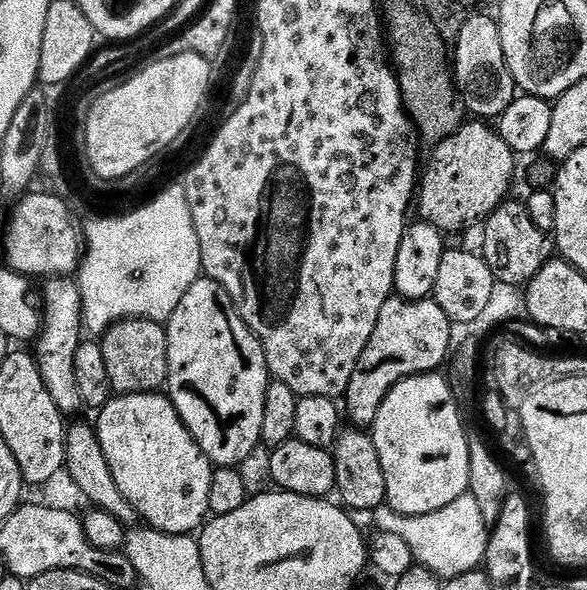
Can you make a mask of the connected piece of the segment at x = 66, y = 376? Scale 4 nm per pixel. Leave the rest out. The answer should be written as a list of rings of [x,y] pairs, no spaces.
[[[50,276],[45,282],[46,291],[42,290],[40,294],[44,313],[41,315],[40,337],[36,342],[36,357],[44,376],[44,384],[48,392],[52,392],[52,400],[56,400],[63,415],[70,416],[77,412],[78,405],[82,402],[82,394],[78,391],[78,374],[74,371],[74,353],[82,342],[82,334],[84,335],[82,293],[78,291],[77,281],[66,276]]]

